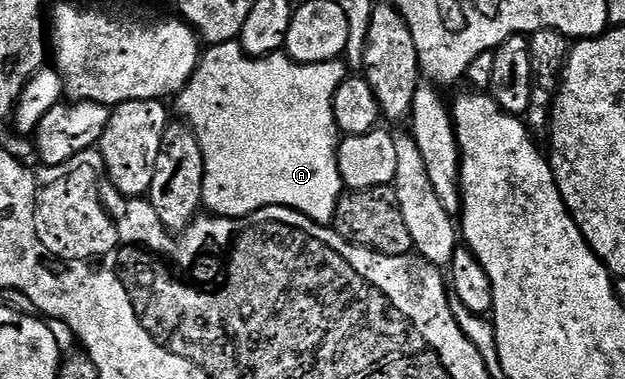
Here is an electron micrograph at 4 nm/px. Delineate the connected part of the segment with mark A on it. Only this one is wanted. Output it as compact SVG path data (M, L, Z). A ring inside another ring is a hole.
M228 44L211 45L201 55L188 85L174 100L202 150L203 207L220 218L247 218L262 208L290 208L315 224L331 225L345 191L336 161L338 129L332 109L336 89L346 79L345 65L340 62L298 64L287 54L273 54L241 58L233 68L228 68L228 50Z

